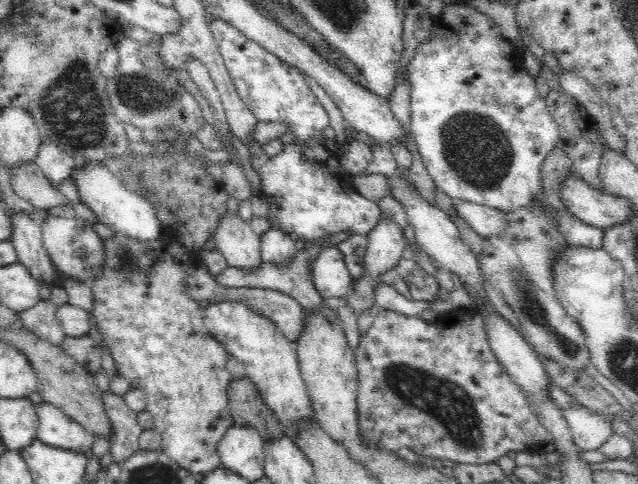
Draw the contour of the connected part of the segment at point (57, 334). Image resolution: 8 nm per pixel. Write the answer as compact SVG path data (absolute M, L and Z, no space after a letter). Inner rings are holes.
M41 299L36 305L18 313L20 324L28 328L36 337L58 346L67 335L57 322L56 310L57 306L51 299Z

